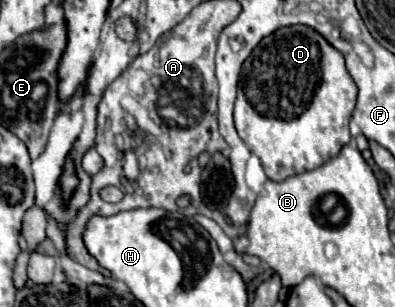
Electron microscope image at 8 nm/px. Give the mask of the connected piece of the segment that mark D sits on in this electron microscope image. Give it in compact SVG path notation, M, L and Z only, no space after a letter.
M304 24L284 26L284 28L278 28L272 36L266 36L266 38L252 50L252 54L248 56L248 60L244 62L242 74L240 74L240 82L238 82L236 106L234 106L234 124L236 124L236 130L238 130L240 138L244 140L244 144L260 158L266 176L268 176L270 180L280 182L280 180L286 180L286 178L290 178L290 176L296 176L296 174L302 174L302 172L320 168L320 166L326 164L330 158L338 156L338 152L352 140L350 130L348 130L348 124L350 124L352 110L354 110L354 106L356 106L356 96L358 96L358 88L356 88L352 76L350 76L348 70L346 70L344 56L342 56L336 48L332 48L332 44L328 44L328 40L324 40L324 36L320 36L314 28L308 28L308 26L304 26Z

